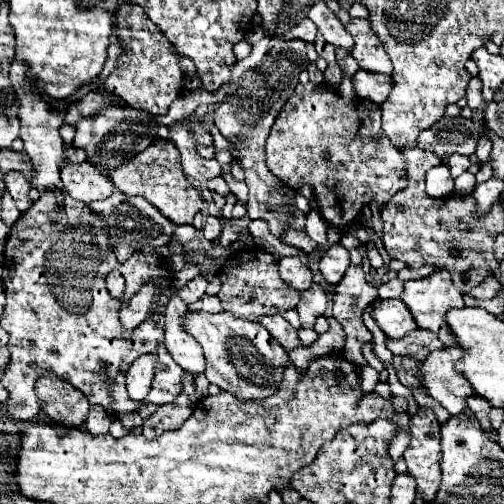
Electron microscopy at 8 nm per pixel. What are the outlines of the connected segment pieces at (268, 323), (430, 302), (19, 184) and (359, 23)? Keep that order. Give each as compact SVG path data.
M270 315L270 317L262 317L260 325L264 325L270 335L284 347L286 353L290 353L292 349L300 347L300 339L296 329L282 317L282 315Z
M434 271L432 275L424 277L424 279L406 281L406 283L404 283L404 293L402 293L400 299L406 303L406 307L408 307L410 313L414 315L414 319L416 319L416 323L418 323L420 329L428 329L428 331L436 333L438 339L444 341L446 347L458 345L458 339L454 337L452 329L446 325L446 319L444 319L444 317L446 317L448 309L452 309L452 307L462 309L462 307L464 307L464 295L462 295L460 289L452 283L450 273L446 273L446 271Z
M6 173L6 175L4 175L4 183L6 183L6 189L8 189L8 193L12 195L16 207L18 207L22 213L32 207L32 199L28 197L30 185L28 185L28 179L26 179L22 173Z
M352 19L346 25L346 31L354 37L352 57L356 59L360 69L372 71L372 73L382 73L382 75L392 73L390 57L386 55L380 39L372 31L368 19Z

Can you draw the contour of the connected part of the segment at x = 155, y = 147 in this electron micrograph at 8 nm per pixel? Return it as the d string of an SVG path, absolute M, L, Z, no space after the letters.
M170 141L152 143L146 151L138 153L134 159L120 165L118 169L108 171L106 175L112 179L116 189L120 189L126 195L142 195L164 217L168 217L176 225L190 225L194 221L194 215L198 211L202 211L202 207L204 207L200 191L184 175L182 165L180 165L180 153L178 153L176 145Z

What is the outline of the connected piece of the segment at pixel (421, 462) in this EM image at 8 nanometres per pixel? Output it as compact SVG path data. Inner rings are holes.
M420 409L412 415L410 437L404 461L408 473L416 479L416 493L430 503L440 487L440 433L436 415L430 409Z

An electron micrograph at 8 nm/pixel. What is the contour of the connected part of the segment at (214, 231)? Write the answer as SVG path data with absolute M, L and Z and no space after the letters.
M208 215L208 217L206 217L206 223L204 223L204 227L202 227L202 233L204 233L204 237L210 237L210 239L214 239L214 237L218 237L218 231L220 231L218 217L214 217L214 215Z

